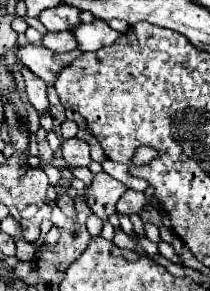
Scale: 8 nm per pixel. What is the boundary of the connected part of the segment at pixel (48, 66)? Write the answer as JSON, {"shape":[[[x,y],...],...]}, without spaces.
{"shape":[[[23,45],[17,51],[17,61],[21,61],[27,69],[31,69],[47,85],[55,85],[57,73],[81,55],[83,53],[79,49],[69,51],[69,53],[53,53],[45,49],[43,45]]]}

